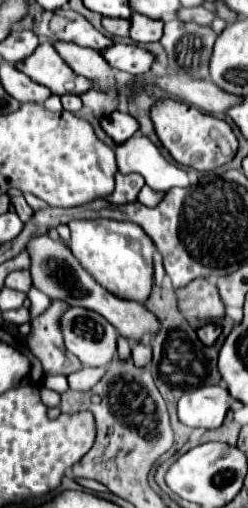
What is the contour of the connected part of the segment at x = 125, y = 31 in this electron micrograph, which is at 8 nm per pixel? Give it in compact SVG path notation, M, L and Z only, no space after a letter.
M103 18L103 30L111 36L129 36L129 20L123 18Z

